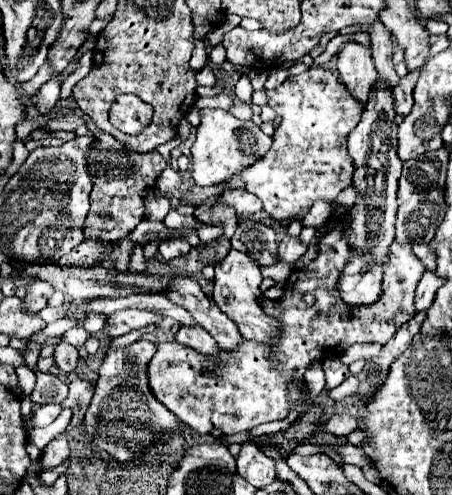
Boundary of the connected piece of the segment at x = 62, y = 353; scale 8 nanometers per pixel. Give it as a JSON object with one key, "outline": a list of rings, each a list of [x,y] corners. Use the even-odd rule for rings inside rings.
{"outline":[[[61,342],[57,348],[55,348],[55,364],[61,368],[61,370],[65,370],[65,372],[71,372],[75,366],[77,366],[77,362],[79,362],[79,352],[77,352],[77,348],[75,346],[71,346],[71,344],[67,344],[67,342]]]}

